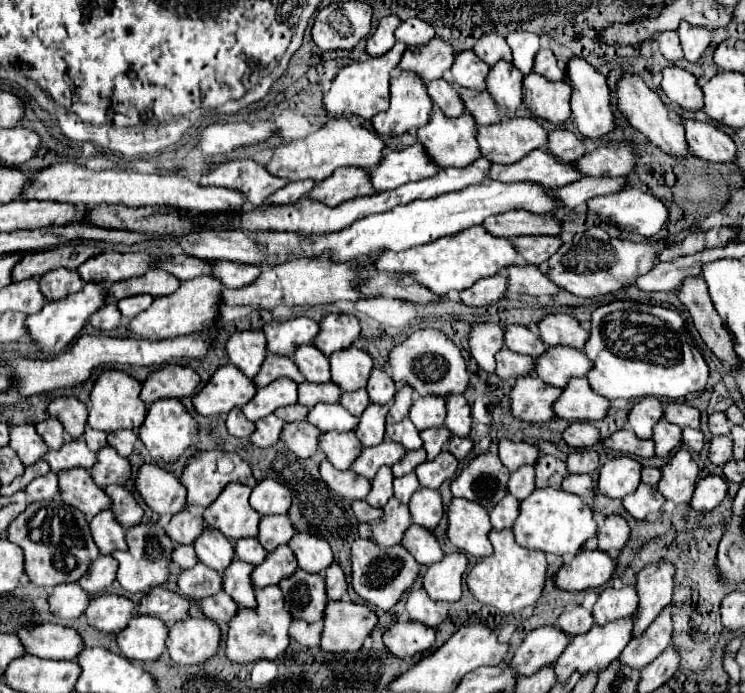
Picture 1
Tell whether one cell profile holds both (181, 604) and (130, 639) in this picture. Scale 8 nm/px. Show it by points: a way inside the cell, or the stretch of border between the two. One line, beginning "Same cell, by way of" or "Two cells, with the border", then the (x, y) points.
Two cells, with the border (136, 613), (161, 619), (164, 623), (166, 623), (166, 625), (169, 628)

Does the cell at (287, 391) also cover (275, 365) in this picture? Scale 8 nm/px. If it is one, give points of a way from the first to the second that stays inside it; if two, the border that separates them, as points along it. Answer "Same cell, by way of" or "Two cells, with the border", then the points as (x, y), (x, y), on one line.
Two cells, with the border (258, 388), (266, 387), (272, 381), (282, 377), (293, 379), (299, 384)

